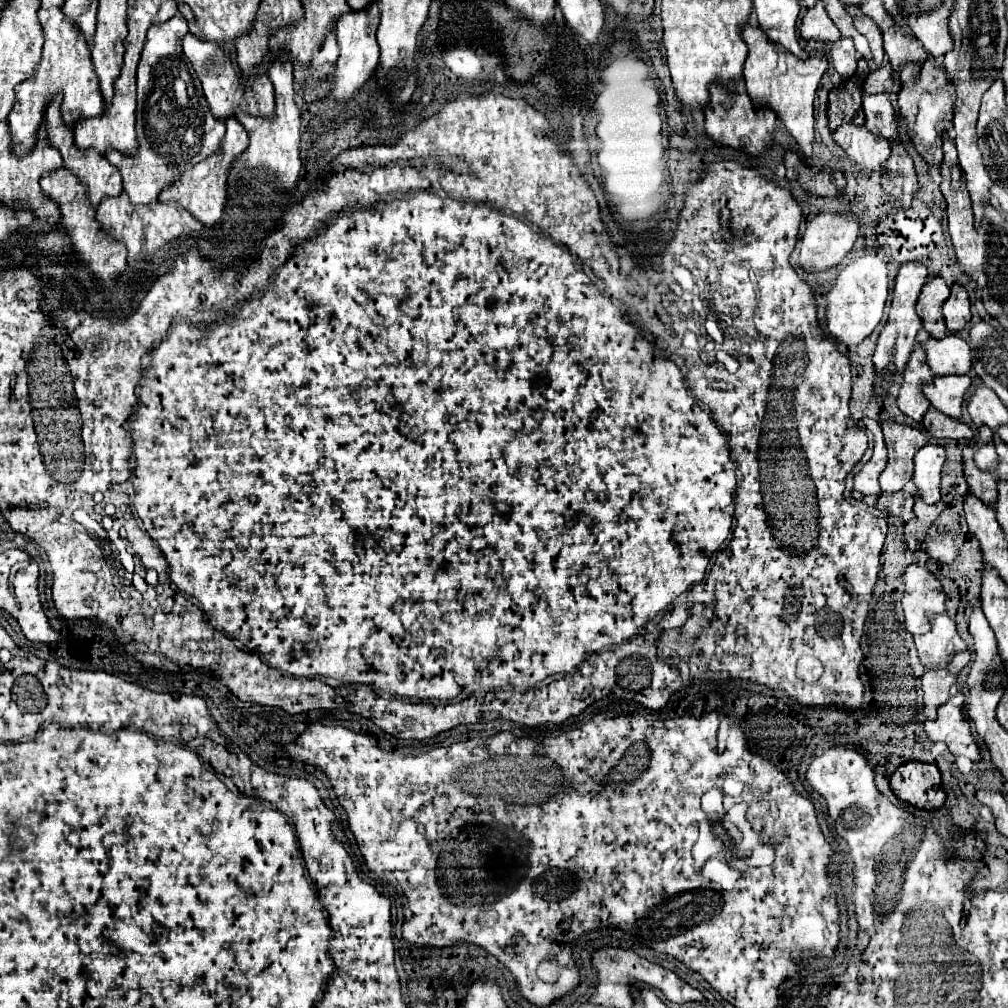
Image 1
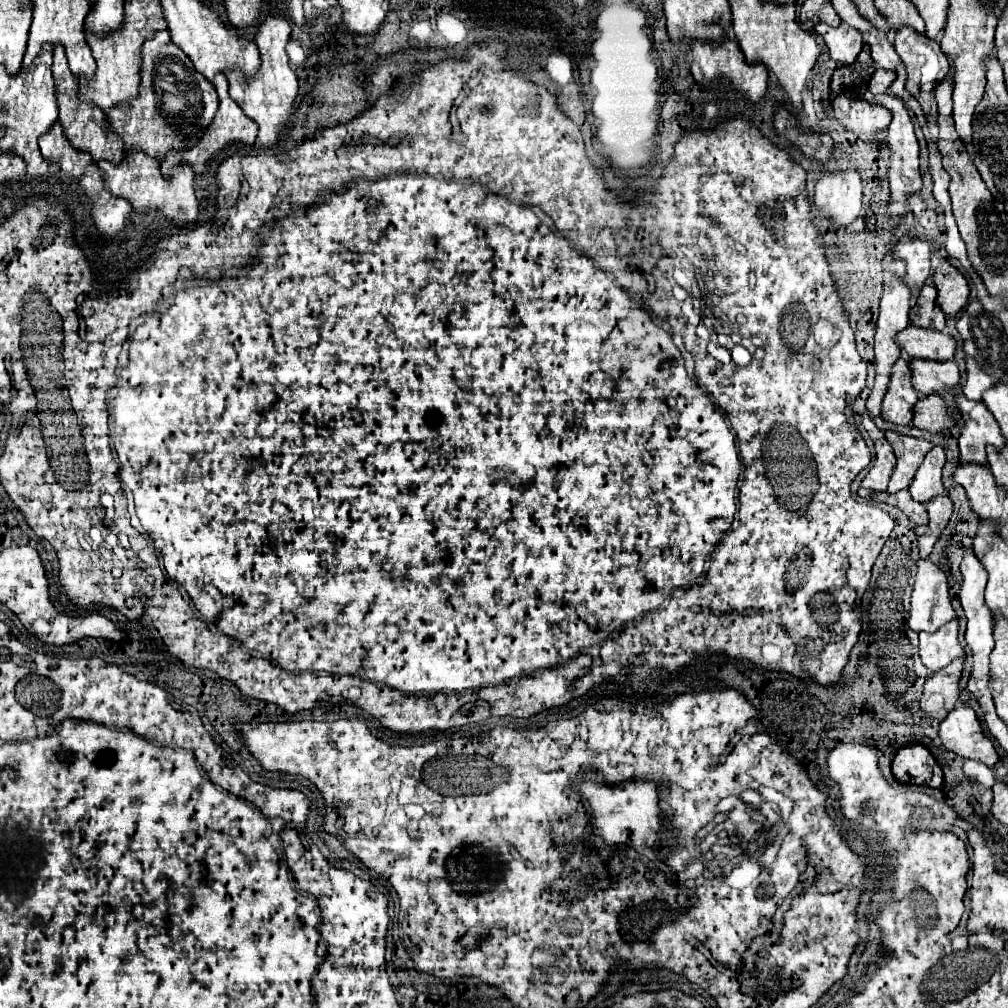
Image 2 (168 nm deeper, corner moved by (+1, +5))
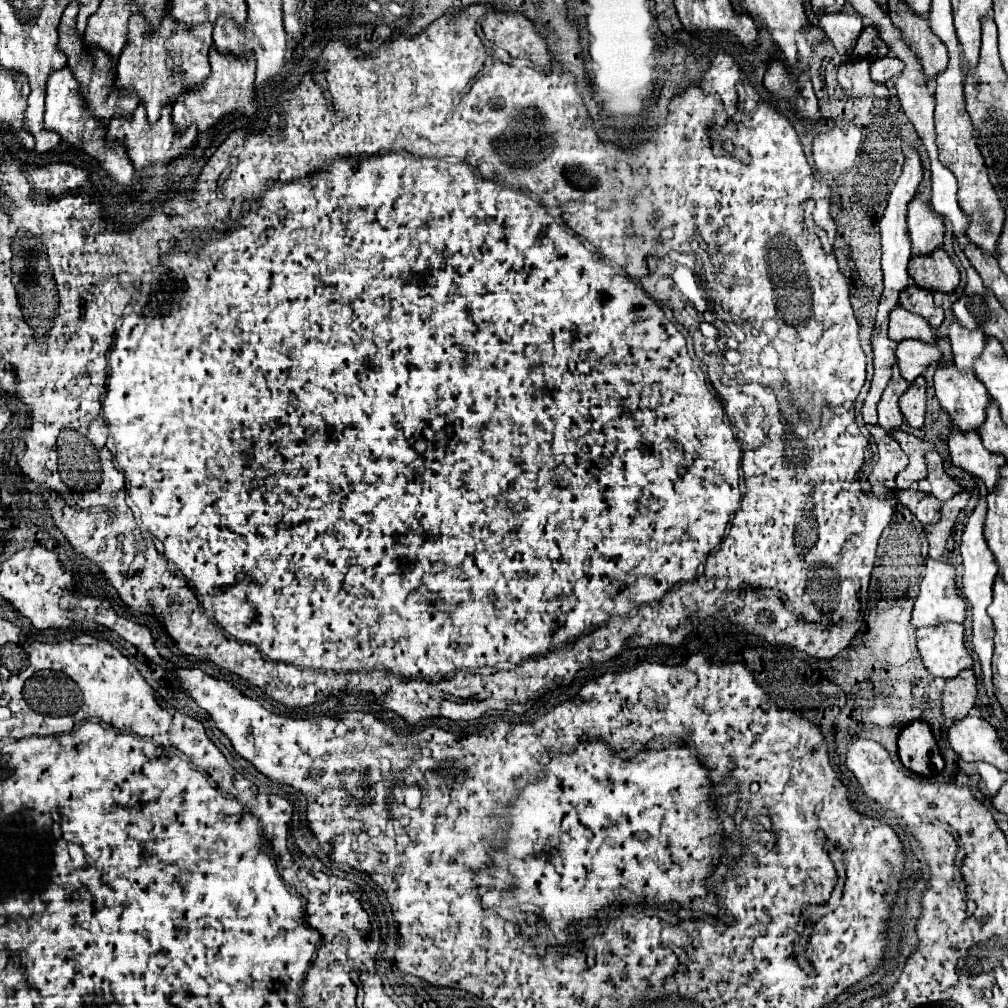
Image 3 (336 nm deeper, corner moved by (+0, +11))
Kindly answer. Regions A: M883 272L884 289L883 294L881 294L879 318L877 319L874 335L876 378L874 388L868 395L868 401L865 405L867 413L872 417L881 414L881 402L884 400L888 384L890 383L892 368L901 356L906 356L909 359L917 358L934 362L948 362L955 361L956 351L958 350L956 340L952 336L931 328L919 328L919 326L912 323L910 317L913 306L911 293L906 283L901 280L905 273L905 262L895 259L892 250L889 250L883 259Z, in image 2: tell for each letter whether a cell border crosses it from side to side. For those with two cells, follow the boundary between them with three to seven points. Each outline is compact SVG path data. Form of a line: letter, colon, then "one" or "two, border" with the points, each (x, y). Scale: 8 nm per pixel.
A: two, border (911, 323), (895, 337), (895, 341), (904, 355)

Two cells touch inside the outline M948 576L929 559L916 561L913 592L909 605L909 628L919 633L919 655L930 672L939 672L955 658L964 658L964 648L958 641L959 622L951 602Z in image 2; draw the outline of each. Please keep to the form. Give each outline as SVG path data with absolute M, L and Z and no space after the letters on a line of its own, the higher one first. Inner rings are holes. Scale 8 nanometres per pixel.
M919 558L907 618L909 628L917 633L932 633L957 619L951 596L947 574L931 560Z
M952 619L932 633L919 632L920 659L930 672L939 672L955 658L965 657L964 648L958 641L958 629L958 620Z

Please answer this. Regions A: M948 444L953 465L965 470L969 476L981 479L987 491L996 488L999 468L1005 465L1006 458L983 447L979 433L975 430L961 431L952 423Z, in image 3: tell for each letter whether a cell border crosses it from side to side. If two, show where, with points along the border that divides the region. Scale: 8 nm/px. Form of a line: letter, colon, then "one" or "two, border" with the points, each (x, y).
A: one

